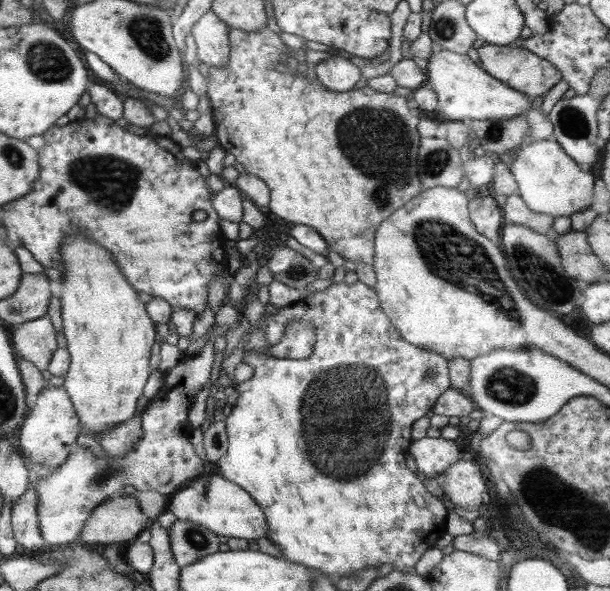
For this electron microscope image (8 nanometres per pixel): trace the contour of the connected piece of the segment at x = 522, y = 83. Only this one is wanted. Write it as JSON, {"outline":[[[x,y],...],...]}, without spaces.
{"outline":[[[485,42],[477,50],[481,60],[481,67],[491,77],[495,77],[505,85],[511,86],[511,89],[524,93],[537,101],[540,101],[556,83],[562,80],[561,72],[555,65],[535,55],[525,47],[518,48],[516,45],[511,44],[495,45]]]}

